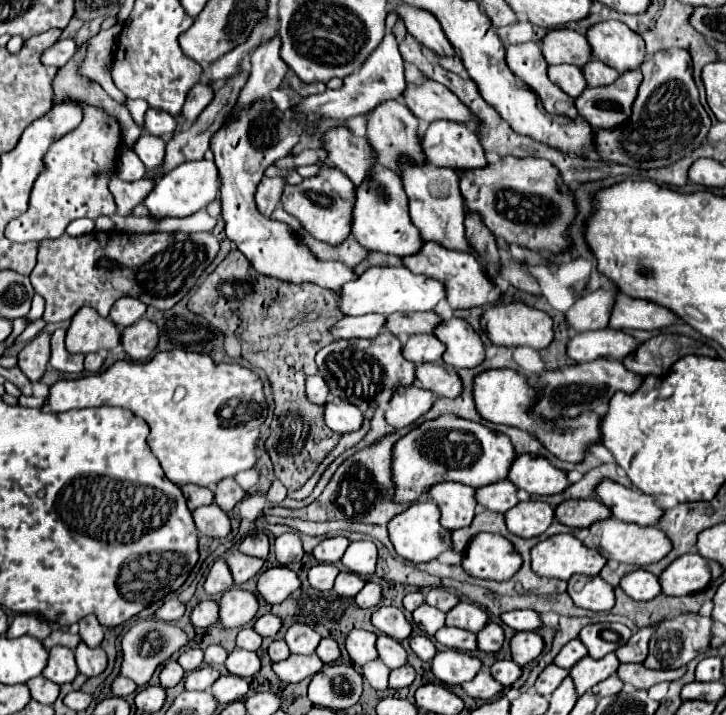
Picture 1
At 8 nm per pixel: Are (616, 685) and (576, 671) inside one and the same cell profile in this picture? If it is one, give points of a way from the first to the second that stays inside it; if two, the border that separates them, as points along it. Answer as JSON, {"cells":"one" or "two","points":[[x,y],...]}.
{"cells":"two","points":[[591,691],[592,687],[595,687],[597,684],[600,684],[602,681],[604,681],[604,679],[607,679],[611,674],[617,671]]}

